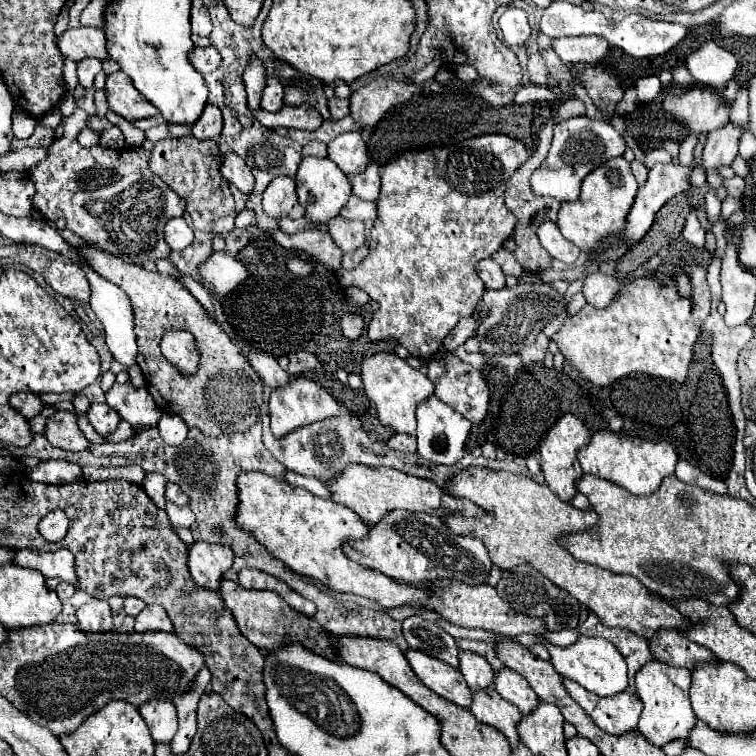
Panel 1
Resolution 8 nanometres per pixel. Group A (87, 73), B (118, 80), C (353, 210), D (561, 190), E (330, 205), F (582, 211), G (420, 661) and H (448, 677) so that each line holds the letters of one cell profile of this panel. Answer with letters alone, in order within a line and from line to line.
A
B
C
D
E
F
G H

